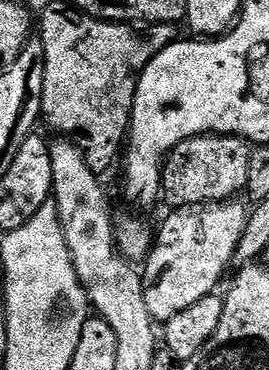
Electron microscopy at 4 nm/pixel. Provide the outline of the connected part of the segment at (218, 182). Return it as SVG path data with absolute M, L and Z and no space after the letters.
M204 133L202 137L192 137L179 143L166 156L161 170L164 200L169 200L173 207L212 205L218 201L234 200L245 193L252 154L250 142L222 133Z

